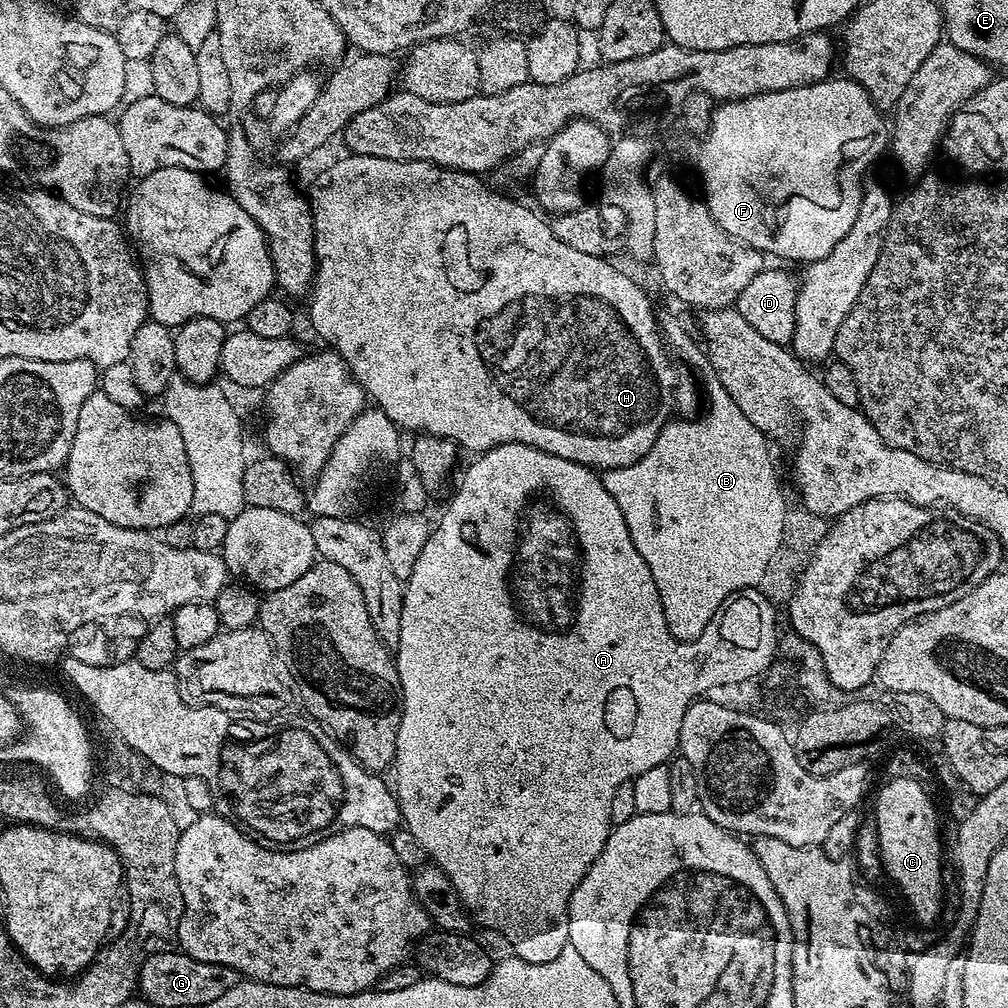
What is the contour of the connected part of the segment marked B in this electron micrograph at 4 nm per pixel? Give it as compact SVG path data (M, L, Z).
M711 374L705 376L704 384L702 380L702 388L706 393L708 409L704 412L704 420L696 420L697 418L669 420L654 442L654 446L638 462L621 468L609 468L602 476L606 490L610 490L614 502L618 502L618 506L626 518L630 538L634 538L634 546L638 546L638 554L642 554L642 558L646 558L646 566L650 566L656 589L662 598L662 610L666 610L666 622L670 626L674 638L679 640L699 638L706 630L706 626L712 623L714 614L722 606L722 602L726 602L726 598L730 598L743 588L756 588L761 583L767 567L770 566L771 559L774 558L783 542L785 524L790 511L790 505L784 501L784 492L780 489L780 480L776 477L776 468L772 465L772 456L768 453L769 437L761 432L758 426L754 426L754 422L750 422L750 418L746 418L746 414L742 414L742 410L738 410L734 398L730 398L730 394L726 394L726 386L722 386L722 382L718 382L716 376Z

